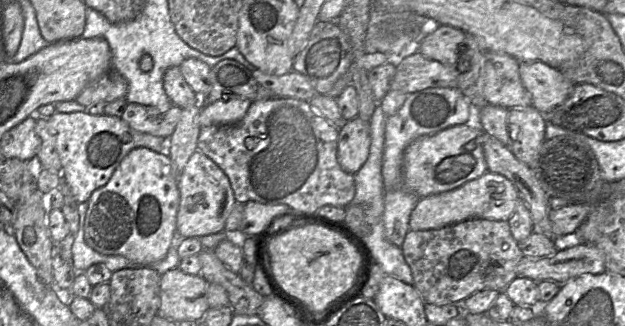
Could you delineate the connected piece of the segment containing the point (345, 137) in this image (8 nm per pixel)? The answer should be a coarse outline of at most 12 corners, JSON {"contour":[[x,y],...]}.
{"contour":[[370,123],[339,128],[337,160],[355,175],[368,159]]}

